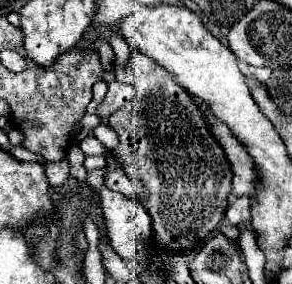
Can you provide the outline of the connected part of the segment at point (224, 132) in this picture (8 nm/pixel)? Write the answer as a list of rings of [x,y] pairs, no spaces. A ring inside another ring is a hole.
[[[196,99],[196,103],[200,105],[200,109],[206,111],[206,119],[212,127],[212,133],[214,133],[214,137],[218,137],[218,143],[222,145],[224,153],[228,155],[228,161],[230,161],[232,173],[234,173],[234,181],[232,181],[234,195],[250,197],[256,189],[256,171],[254,171],[254,163],[252,163],[250,155],[246,153],[244,145],[240,145],[238,139],[230,133],[230,129],[210,113],[208,107],[204,107],[198,99]]]

